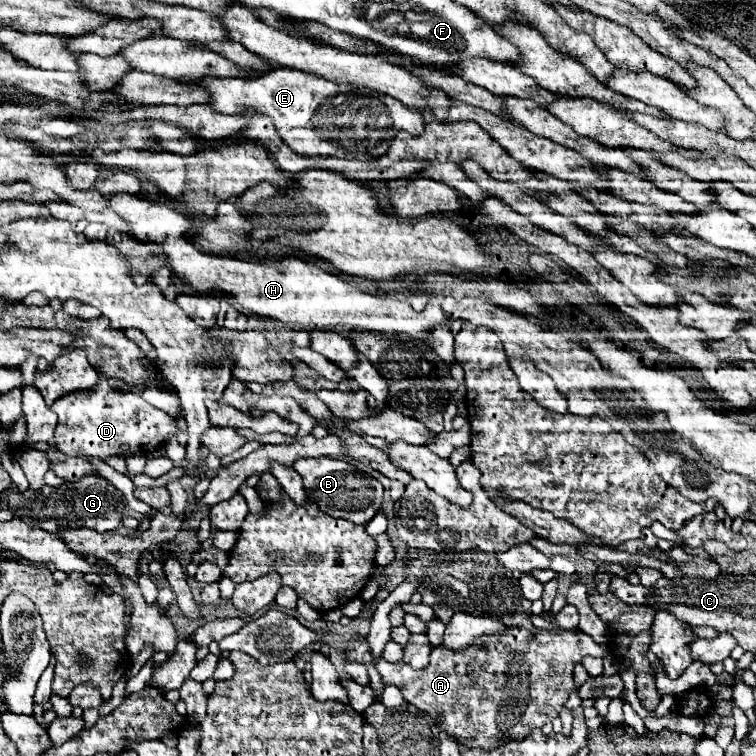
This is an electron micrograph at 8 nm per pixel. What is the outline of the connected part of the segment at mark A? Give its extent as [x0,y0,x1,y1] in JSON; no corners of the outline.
[377,627,609,749]

